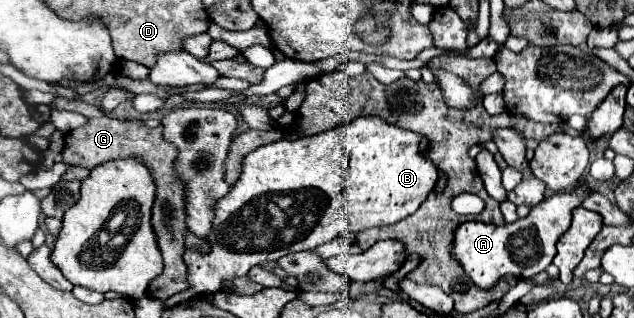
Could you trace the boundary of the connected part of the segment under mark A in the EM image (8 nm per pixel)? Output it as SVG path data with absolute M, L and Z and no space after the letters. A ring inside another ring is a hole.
M576 186L570 192L546 198L542 204L530 210L526 218L504 226L468 220L454 230L452 258L480 290L490 290L508 274L514 278L532 278L552 264L552 258L556 256L556 242L568 230L572 210L580 206L584 194L588 194L588 188Z

